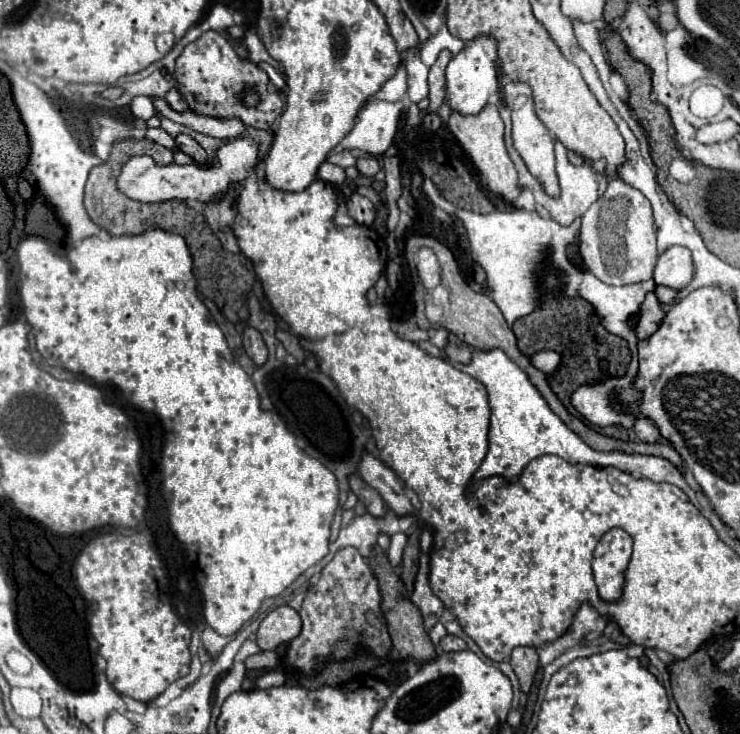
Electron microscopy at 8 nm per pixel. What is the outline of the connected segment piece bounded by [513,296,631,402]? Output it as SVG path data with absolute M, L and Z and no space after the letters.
M549 296L541 304L539 310L529 314L529 318L521 318L515 322L513 332L519 342L519 350L523 354L535 354L539 350L555 350L559 352L561 366L549 374L549 384L561 402L569 402L573 390L583 384L599 382L605 374L601 368L601 360L607 360L609 376L623 376L627 372L631 352L623 338L609 334L593 312L593 306L581 298L555 298Z

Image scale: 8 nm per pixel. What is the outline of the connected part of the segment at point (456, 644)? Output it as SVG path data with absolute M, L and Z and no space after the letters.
M447 634L447 636L441 640L441 648L443 648L445 652L457 652L457 650L467 650L467 644L465 644L461 638Z

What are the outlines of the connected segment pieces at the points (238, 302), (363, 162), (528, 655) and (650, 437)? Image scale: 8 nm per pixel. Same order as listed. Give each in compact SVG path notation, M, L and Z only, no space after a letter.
M123 140L123 142L115 144L109 160L105 164L93 168L89 174L89 182L85 188L85 208L89 210L89 216L93 218L93 222L99 228L107 230L113 236L135 236L135 234L141 234L151 228L163 228L167 232L181 234L187 240L191 256L193 256L193 274L197 278L197 290L205 298L213 300L219 306L219 310L225 314L227 320L247 322L249 320L247 294L251 292L255 276L251 274L249 268L243 266L241 256L231 254L229 250L225 250L221 246L217 236L215 236L215 244L213 244L213 230L209 228L205 216L181 200L143 204L143 202L129 200L125 194L119 192L117 176L121 172L121 166L131 156L139 156L139 154L151 156L157 164L171 164L173 162L173 152L169 152L167 148L163 148L151 140Z
M361 156L357 158L357 168L361 172L361 176L375 176L381 168L379 168L379 162L375 156Z
M515 648L511 654L511 666L519 678L521 690L528 694L540 666L535 648Z
M639 416L639 418L637 418L637 422L635 422L635 434L637 434L643 442L649 442L649 444L653 444L653 442L657 442L657 440L661 438L659 428L657 428L649 418L645 418L645 416Z

